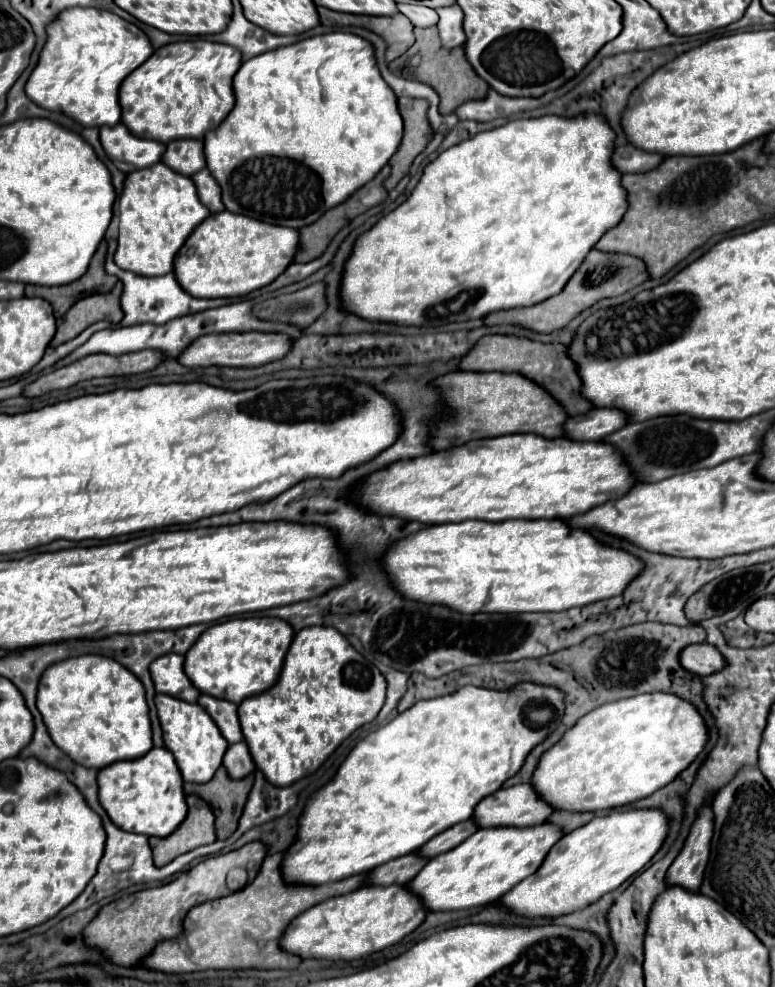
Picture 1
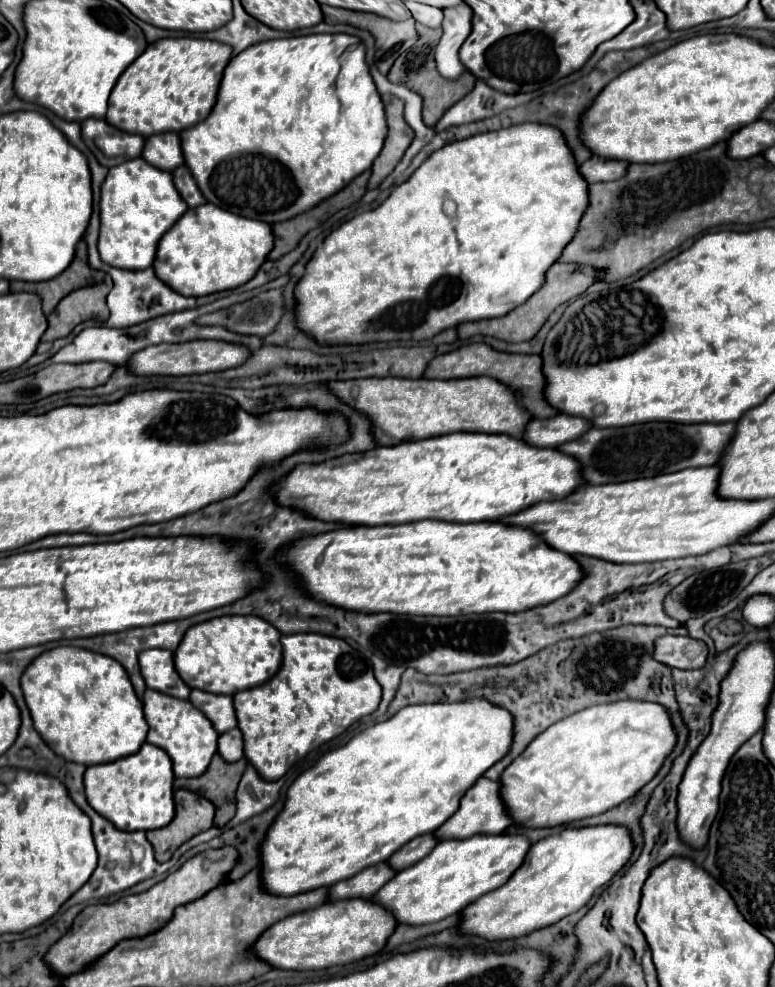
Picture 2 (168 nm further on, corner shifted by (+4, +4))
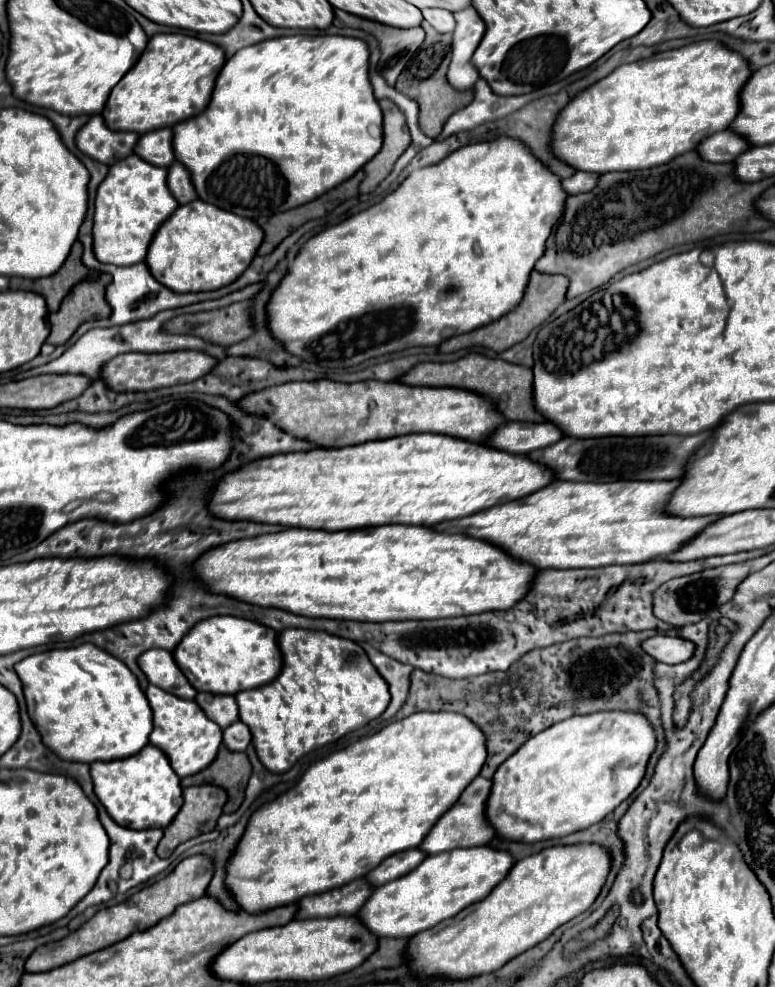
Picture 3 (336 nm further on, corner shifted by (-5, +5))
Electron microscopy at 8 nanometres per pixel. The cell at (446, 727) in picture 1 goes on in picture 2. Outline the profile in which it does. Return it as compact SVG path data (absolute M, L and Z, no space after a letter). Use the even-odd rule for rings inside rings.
M466 698L462 702L452 702L452 704L438 702L438 704L406 706L400 712L396 712L392 718L378 722L378 724L366 728L364 732L356 734L342 748L324 754L312 768L302 772L288 788L288 800L284 804L284 810L278 814L276 822L270 826L270 830L264 838L264 844L262 844L262 880L266 880L266 888L270 888L272 892L282 892L282 896L290 896L290 892L306 892L306 890L314 890L320 886L334 886L336 882L346 880L368 866L388 860L400 846L404 846L412 838L440 828L458 810L462 792L466 792L470 786L474 786L474 782L480 776L484 776L484 772L488 768L492 768L498 760L502 760L510 752L512 738L514 738L514 716L508 710L504 710L484 698L474 698L474 700Z

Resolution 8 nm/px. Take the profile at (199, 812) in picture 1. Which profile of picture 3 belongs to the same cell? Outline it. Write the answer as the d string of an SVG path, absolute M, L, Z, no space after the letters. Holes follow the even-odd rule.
M197 785L183 789L183 799L181 811L165 827L165 835L157 845L159 857L169 857L179 843L215 829L227 793L217 785Z

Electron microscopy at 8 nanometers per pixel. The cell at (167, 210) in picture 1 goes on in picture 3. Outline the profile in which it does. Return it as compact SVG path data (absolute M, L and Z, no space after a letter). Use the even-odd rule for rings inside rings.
M129 155L127 159L121 159L109 167L107 177L97 189L95 199L95 215L93 215L93 253L97 261L101 263L113 263L113 265L131 265L145 261L147 247L157 231L157 227L177 209L175 197L171 197L171 191L167 191L167 169L155 167L137 155Z

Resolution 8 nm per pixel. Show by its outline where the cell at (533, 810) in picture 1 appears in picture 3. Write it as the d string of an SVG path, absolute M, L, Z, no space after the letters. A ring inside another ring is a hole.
M475 777L465 791L461 793L461 797L453 803L451 811L447 811L443 817L439 817L439 821L431 827L431 831L427 833L427 837L423 839L423 843L419 845L419 849L427 855L437 855L443 851L451 851L457 847L475 847L475 845L487 845L493 837L495 831L487 825L485 821L485 801L489 797L491 791L491 781L485 777Z

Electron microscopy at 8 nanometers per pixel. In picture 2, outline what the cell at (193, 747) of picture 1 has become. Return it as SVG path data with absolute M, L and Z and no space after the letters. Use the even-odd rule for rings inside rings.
M146 690L144 696L144 716L150 726L146 742L162 748L170 760L174 762L174 774L178 778L196 778L202 776L216 754L216 742L218 742L218 732L214 732L214 726L190 700L180 700L174 696L166 696L158 690Z

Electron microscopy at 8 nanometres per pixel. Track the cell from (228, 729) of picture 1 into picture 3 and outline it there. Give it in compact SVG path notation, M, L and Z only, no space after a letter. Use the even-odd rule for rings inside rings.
M197 693L195 703L221 729L225 729L231 723L239 721L239 713L237 713L239 709L237 709L237 703L235 703L235 697L233 695L207 695L207 693Z

